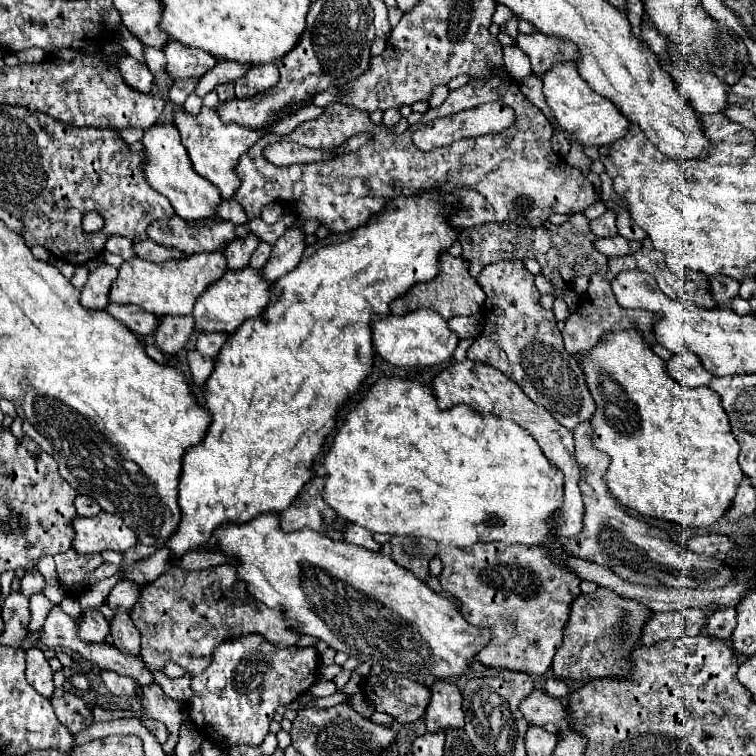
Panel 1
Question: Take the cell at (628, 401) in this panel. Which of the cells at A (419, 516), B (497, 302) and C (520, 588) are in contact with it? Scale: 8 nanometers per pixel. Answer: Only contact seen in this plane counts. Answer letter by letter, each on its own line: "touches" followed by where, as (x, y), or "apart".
A: apart
B: touches (586, 385)
C: apart

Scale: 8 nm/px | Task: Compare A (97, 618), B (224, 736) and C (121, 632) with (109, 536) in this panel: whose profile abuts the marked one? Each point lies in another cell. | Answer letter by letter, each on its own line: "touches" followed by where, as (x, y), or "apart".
A: apart
B: apart
C: apart

